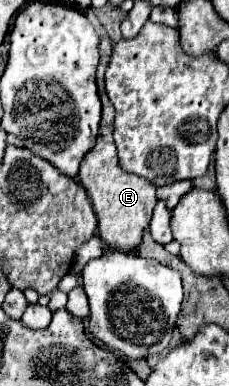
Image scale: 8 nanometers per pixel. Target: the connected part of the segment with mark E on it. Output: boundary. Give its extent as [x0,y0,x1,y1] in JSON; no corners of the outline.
[80,35,156,251]

